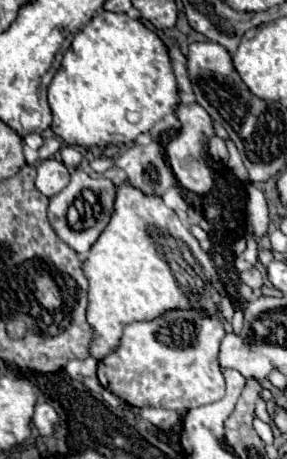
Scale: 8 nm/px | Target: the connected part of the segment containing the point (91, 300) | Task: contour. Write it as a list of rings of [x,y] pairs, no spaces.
[[[128,181],[122,183],[122,185],[116,185],[116,199],[114,199],[114,213],[110,215],[110,221],[106,225],[106,229],[100,233],[98,241],[90,247],[90,253],[88,257],[82,261],[82,271],[86,273],[86,279],[88,279],[88,309],[86,309],[86,321],[88,325],[92,327],[92,341],[90,341],[90,355],[94,359],[102,359],[106,357],[108,353],[112,353],[120,341],[120,335],[122,335],[122,329],[124,325],[132,323],[132,321],[146,321],[146,319],[154,319],[158,317],[160,313],[168,311],[168,309],[202,309],[202,311],[208,311],[208,313],[216,313],[218,311],[218,301],[220,301],[220,283],[218,283],[218,277],[216,277],[216,271],[214,271],[214,263],[212,259],[200,249],[196,237],[190,233],[190,229],[178,219],[178,215],[164,205],[162,197],[158,195],[146,195],[142,193],[138,187],[130,185]]]

